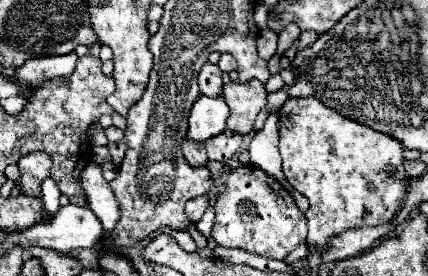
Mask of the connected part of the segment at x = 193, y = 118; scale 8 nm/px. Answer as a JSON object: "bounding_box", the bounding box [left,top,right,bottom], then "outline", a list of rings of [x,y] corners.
{"bounding_box":[187,96,229,142],"outline":[[[201,96],[191,108],[187,138],[193,142],[205,142],[211,136],[221,134],[225,130],[227,116],[229,116],[229,108],[223,96],[219,98]]]}

